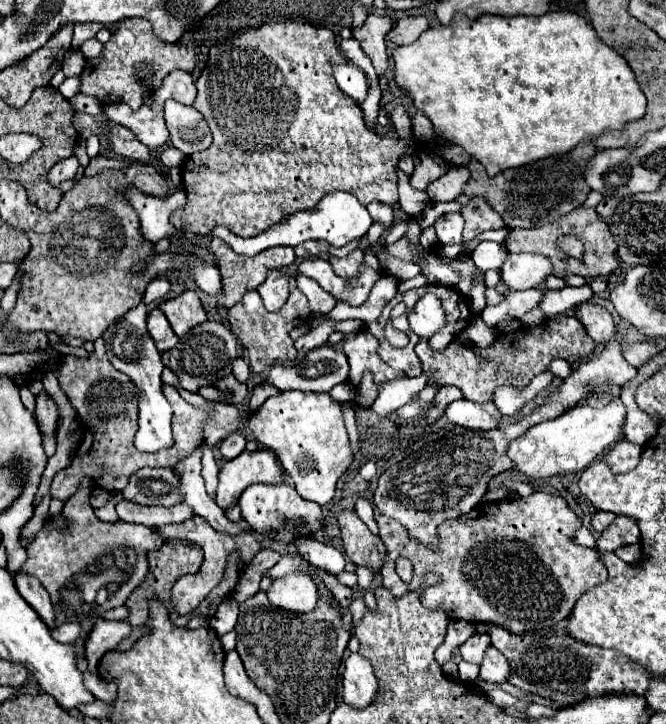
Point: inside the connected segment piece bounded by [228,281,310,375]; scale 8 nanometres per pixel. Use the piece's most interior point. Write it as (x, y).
(265, 335)

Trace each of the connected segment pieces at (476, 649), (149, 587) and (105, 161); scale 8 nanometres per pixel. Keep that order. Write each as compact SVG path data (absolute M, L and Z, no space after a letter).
M488 633L472 635L464 645L460 645L460 655L464 661L478 665L480 661L484 661L488 647L490 647L490 635Z
M170 541L170 543L164 543L160 549L148 553L148 561L150 561L150 575L148 579L128 597L126 601L126 607L130 609L130 617L128 621L138 627L138 625L144 625L150 621L150 607L148 607L148 601L156 599L164 605L168 605L170 601L170 589L172 585L186 573L196 573L202 565L202 549L200 547L194 547L194 545L186 545L186 543L180 543L180 541Z
M97 155L90 159L89 165L84 169L84 176L92 176L103 169L122 169L126 168L130 163L123 159L107 158L105 156Z

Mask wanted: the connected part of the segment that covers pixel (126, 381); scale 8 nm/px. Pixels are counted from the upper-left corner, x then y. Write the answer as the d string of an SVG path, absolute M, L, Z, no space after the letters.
M96 339L94 341L94 353L88 359L74 359L62 357L60 359L60 387L62 391L68 395L72 407L78 411L82 425L84 427L84 437L74 453L72 465L58 471L52 487L50 487L50 495L54 499L70 499L80 481L84 477L90 477L96 485L116 493L122 491L130 479L132 473L136 473L142 467L172 467L176 465L184 455L192 453L196 447L202 445L202 421L206 419L206 411L188 405L180 393L170 387L164 385L162 393L166 395L168 403L174 409L174 447L166 449L166 453L140 453L134 447L134 435L138 431L138 391L134 387L134 383L130 381L130 377L126 377L124 373L116 371L112 367L112 363L108 363L106 351L104 351L104 339Z

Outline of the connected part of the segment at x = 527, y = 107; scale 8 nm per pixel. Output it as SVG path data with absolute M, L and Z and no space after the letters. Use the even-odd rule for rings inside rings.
M556 11L556 13L546 13L542 17L494 17L494 15L484 15L478 17L476 21L466 19L460 15L454 23L454 27L432 27L420 35L416 43L402 45L394 51L394 71L396 71L396 83L404 87L410 97L414 99L414 105L426 113L426 117L432 121L436 135L444 137L446 141L460 145L466 153L470 153L474 159L478 159L486 173L492 177L504 169L512 167L522 167L528 163L536 163L536 159L548 159L552 155L566 155L572 147L576 147L584 139L596 139L604 133L610 131L620 131L628 121L642 119L646 113L646 97L640 89L640 85L634 79L634 73L628 65L628 61L618 55L612 47L600 41L596 35L594 27L580 15L568 13L568 11Z

